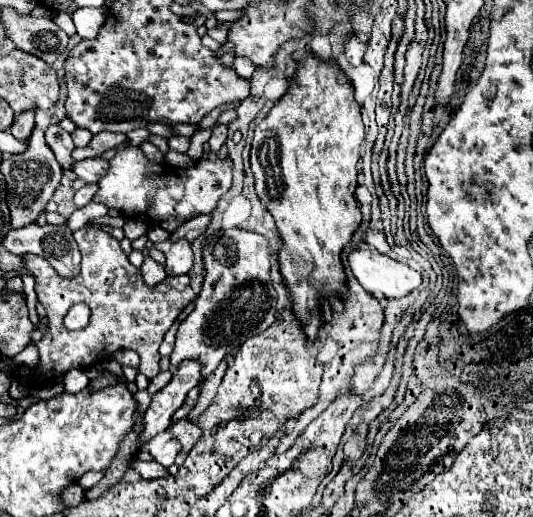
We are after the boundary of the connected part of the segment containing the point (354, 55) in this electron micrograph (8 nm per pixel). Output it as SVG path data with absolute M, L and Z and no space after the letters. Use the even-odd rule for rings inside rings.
M352 36L352 40L346 44L344 56L350 62L350 66L360 66L364 62L364 52L366 52L366 44L362 44L360 40L356 40L356 36Z

